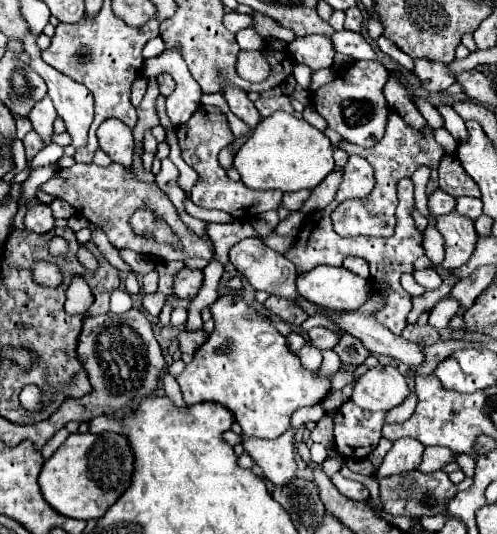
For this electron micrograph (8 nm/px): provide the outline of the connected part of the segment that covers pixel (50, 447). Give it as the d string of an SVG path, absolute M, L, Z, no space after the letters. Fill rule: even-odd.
M66 428L58 430L58 432L44 444L44 448L42 448L42 456L44 456L44 458L50 458L50 456L56 452L56 448L58 448L66 438L68 438L68 430L66 430Z

